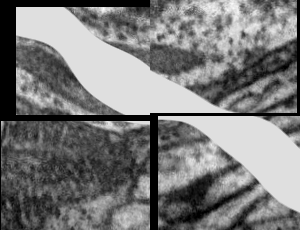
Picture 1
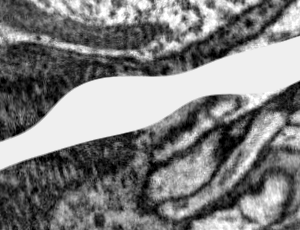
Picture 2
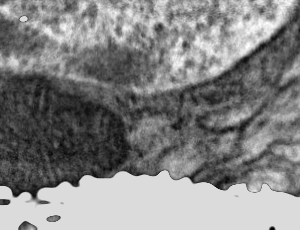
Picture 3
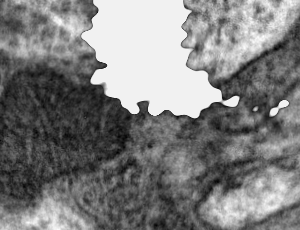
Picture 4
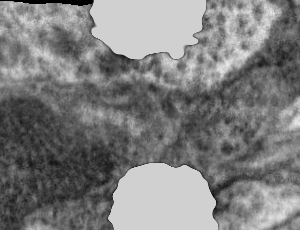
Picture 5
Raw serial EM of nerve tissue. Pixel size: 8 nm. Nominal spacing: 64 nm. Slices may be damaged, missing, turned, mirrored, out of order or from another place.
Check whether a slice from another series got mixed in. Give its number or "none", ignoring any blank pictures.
none

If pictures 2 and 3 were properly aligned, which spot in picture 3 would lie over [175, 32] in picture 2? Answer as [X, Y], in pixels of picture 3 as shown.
[178, 74]

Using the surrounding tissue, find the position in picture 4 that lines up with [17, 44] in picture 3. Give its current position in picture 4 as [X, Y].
[26, 31]

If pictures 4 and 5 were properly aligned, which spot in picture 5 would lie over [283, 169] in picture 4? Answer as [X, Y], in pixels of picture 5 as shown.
[269, 184]

